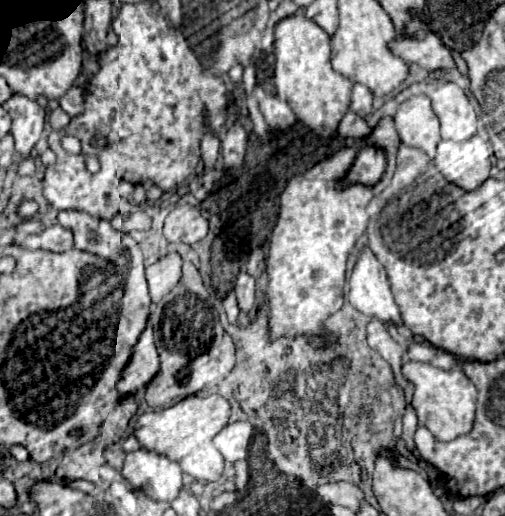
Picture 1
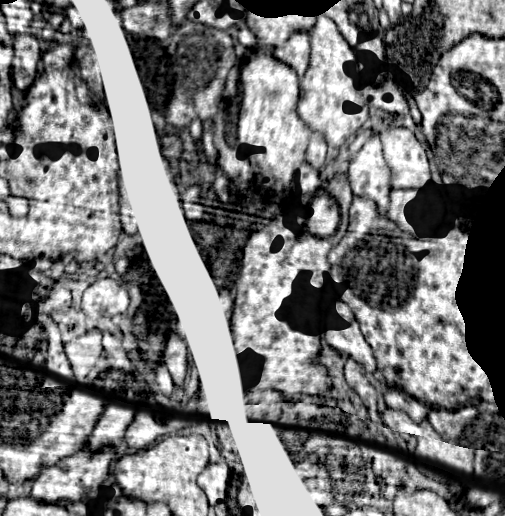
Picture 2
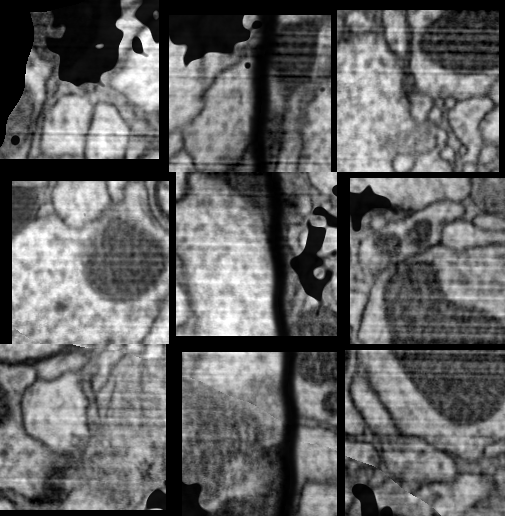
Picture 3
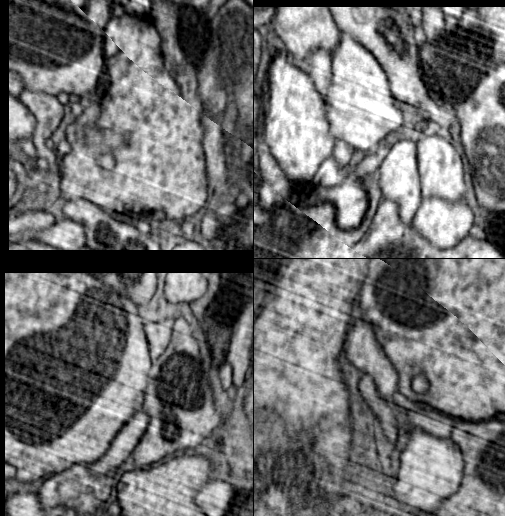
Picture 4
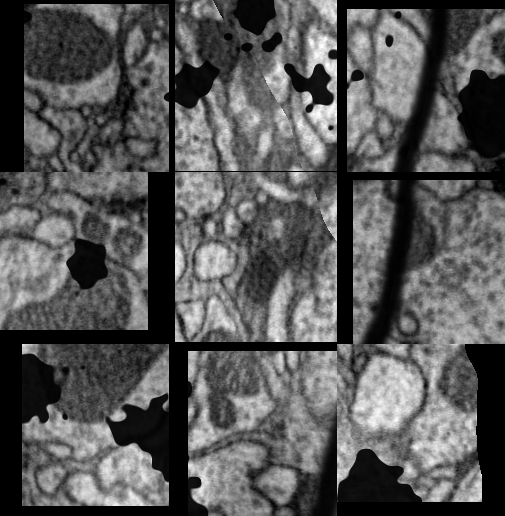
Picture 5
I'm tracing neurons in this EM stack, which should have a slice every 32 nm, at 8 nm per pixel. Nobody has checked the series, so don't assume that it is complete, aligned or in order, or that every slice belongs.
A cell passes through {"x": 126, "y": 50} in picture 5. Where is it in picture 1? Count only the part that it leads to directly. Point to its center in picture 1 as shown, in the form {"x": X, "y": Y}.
{"x": 98, "y": 9}

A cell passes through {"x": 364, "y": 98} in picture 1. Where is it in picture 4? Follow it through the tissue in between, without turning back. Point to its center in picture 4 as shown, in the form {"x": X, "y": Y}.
{"x": 343, "y": 153}

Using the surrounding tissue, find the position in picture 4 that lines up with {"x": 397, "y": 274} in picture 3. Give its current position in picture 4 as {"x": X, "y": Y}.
{"x": 118, "y": 301}

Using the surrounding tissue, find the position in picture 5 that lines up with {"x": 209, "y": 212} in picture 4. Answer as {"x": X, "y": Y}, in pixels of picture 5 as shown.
{"x": 230, "y": 210}

